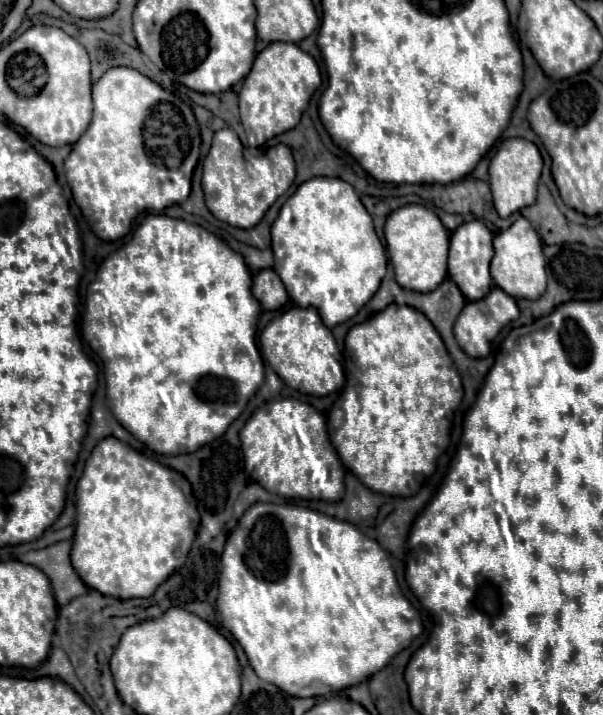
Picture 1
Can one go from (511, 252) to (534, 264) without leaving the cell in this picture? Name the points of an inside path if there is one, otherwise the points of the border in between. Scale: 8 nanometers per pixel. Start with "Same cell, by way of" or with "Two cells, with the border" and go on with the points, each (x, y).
Same cell, by way of (536, 251)

